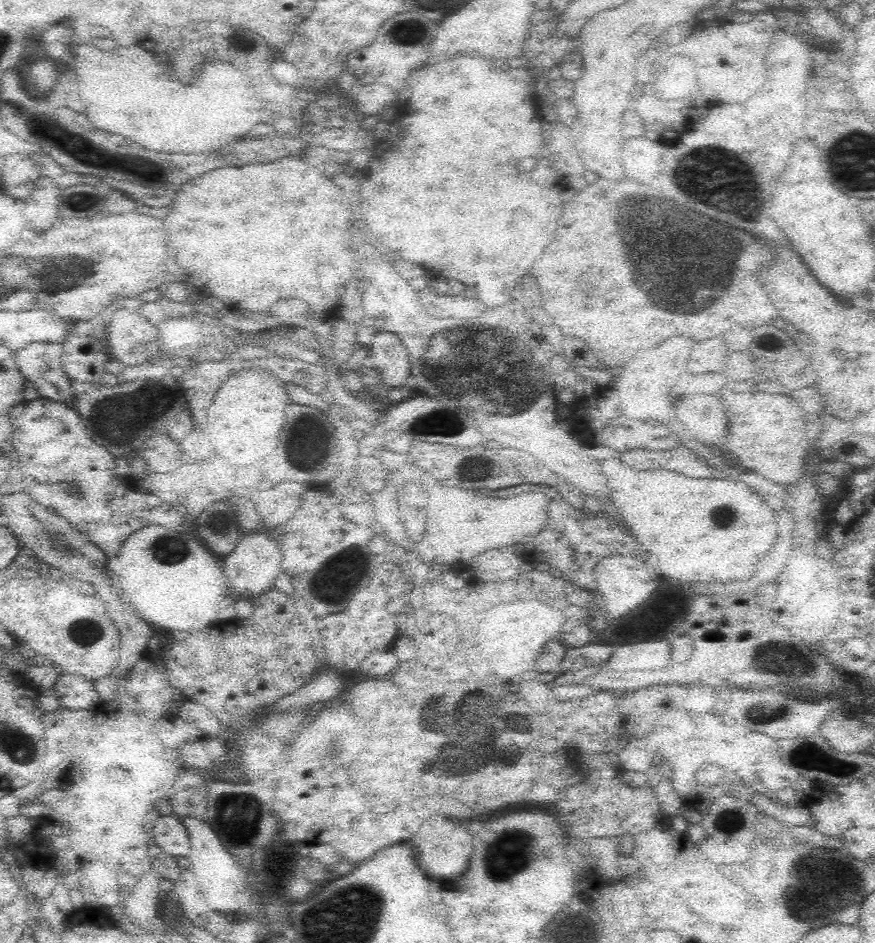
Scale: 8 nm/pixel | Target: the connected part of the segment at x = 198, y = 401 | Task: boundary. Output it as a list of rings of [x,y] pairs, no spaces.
[[[229,360],[206,361],[183,372],[177,381],[192,415],[194,429],[203,430],[210,404],[220,384],[230,376],[236,364]]]

